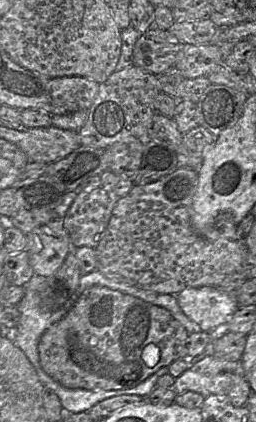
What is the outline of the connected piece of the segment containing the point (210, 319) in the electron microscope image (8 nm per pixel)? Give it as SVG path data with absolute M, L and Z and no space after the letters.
M210 286L185 288L176 298L184 314L208 333L226 324L239 307L235 291Z

